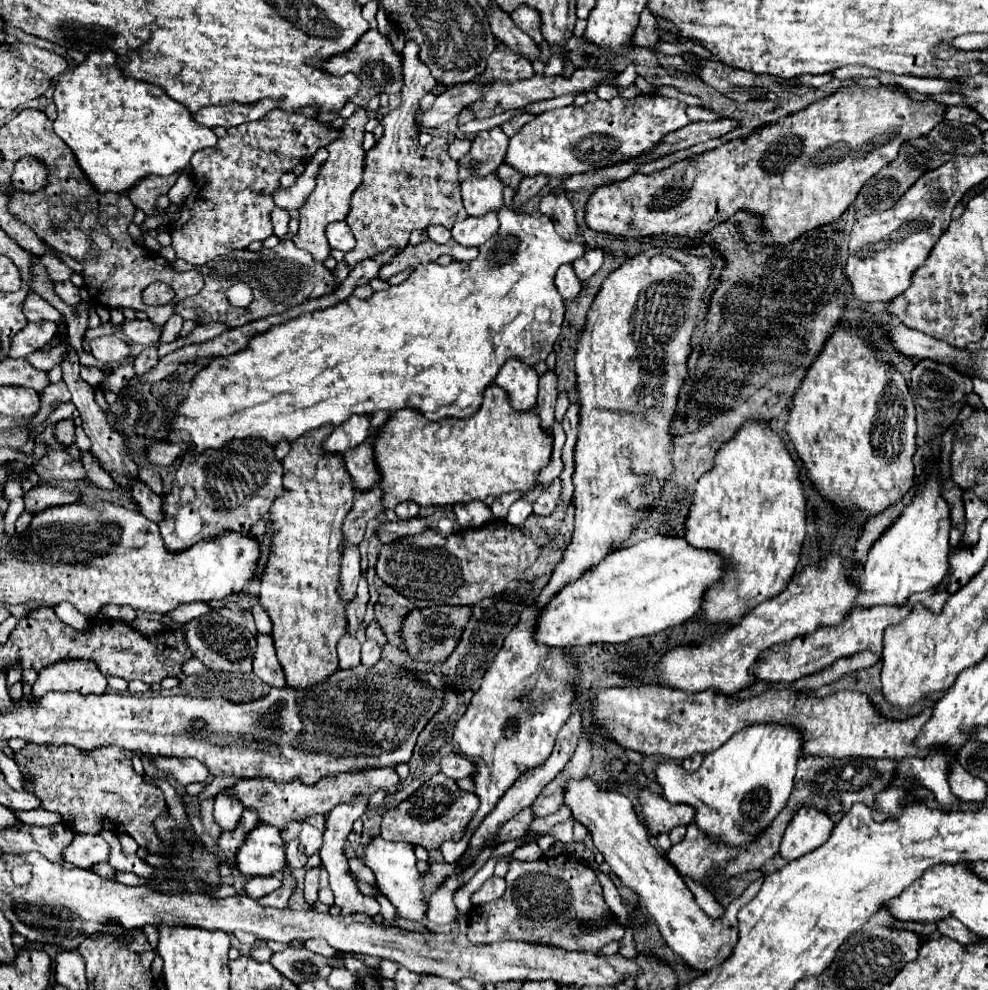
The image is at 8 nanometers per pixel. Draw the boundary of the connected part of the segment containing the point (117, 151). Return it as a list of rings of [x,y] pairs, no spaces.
[[[110,49],[90,53],[74,71],[60,75],[54,85],[54,103],[58,109],[58,117],[54,121],[56,135],[74,151],[78,165],[84,167],[90,183],[104,193],[128,191],[146,175],[172,175],[188,167],[190,157],[196,151],[216,147],[218,143],[214,131],[196,123],[192,113],[178,101],[170,99],[164,89],[124,75],[116,65],[116,53]]]

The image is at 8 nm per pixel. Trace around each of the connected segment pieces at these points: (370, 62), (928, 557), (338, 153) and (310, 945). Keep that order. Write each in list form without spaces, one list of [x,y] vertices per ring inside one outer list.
[[[368,29],[362,39],[356,43],[356,47],[348,53],[330,57],[328,61],[320,63],[314,61],[314,65],[324,67],[332,75],[346,75],[346,73],[356,73],[364,85],[372,85],[380,93],[400,93],[404,85],[404,75],[402,75],[402,53],[394,51],[392,43],[388,37],[384,37],[378,29]]]
[[[934,427],[932,435],[924,441],[930,447],[932,457],[920,461],[924,481],[914,479],[916,493],[904,507],[900,517],[880,535],[868,551],[864,571],[860,575],[862,593],[858,597],[860,607],[874,605],[902,605],[912,593],[920,593],[936,587],[948,573],[950,553],[950,507],[942,497],[940,479],[940,455],[942,455],[942,429]]]
[[[358,109],[352,117],[346,119],[346,125],[342,127],[342,133],[332,145],[328,145],[330,157],[322,163],[318,177],[316,177],[316,189],[310,193],[308,201],[300,207],[300,229],[294,235],[294,245],[298,249],[308,251],[314,261],[324,263],[330,257],[332,247],[326,241],[326,227],[334,221],[344,221],[348,211],[350,211],[350,197],[356,191],[356,185],[362,181],[364,173],[364,125],[368,123],[368,115],[364,109]]]
[[[310,939],[310,941],[304,943],[304,947],[314,951],[314,953],[320,953],[324,957],[334,957],[336,955],[336,949],[332,949],[326,941],[320,941],[320,939]]]

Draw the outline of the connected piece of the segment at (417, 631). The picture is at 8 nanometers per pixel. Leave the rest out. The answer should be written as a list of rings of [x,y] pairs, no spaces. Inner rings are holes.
[[[462,605],[462,607],[446,607],[446,609],[414,609],[410,611],[404,619],[402,619],[402,639],[406,645],[406,653],[416,659],[416,661],[424,661],[428,665],[438,665],[444,663],[452,651],[456,649],[456,645],[460,643],[460,635],[464,631],[464,625],[468,625],[468,621],[472,619],[472,607]],[[458,609],[462,611],[462,617],[458,613]]]

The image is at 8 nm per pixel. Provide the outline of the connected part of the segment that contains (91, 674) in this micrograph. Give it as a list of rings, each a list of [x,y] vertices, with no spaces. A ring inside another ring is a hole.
[[[58,661],[38,673],[32,685],[34,697],[44,697],[48,691],[78,691],[104,693],[108,687],[106,677],[100,673],[94,661]]]

